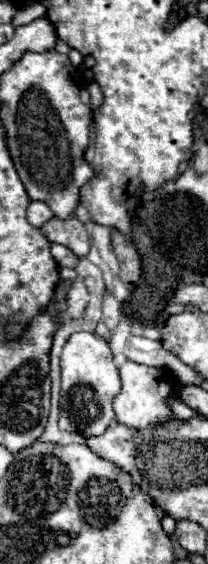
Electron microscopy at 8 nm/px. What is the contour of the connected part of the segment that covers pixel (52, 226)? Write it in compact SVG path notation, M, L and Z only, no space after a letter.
M54 216L40 230L50 242L58 242L58 244L70 248L80 258L86 256L88 250L90 250L90 240L88 240L88 234L86 234L86 226L76 216L70 216L66 220L60 220L58 216Z

